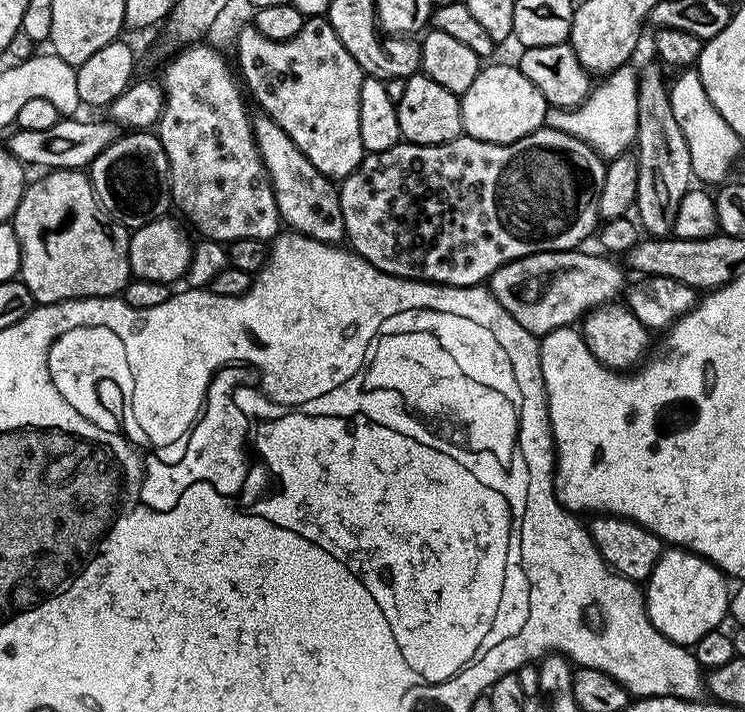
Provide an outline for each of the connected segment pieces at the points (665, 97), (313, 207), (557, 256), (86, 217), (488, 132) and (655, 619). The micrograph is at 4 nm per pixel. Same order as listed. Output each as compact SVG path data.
M656 68L642 69L636 88L640 93L634 96L634 102L638 106L638 126L634 141L638 182L634 212L638 217L639 227L649 237L664 238L672 232L678 206L694 180L690 150L683 136L682 126L674 120L669 85L666 82L664 84L663 74Z
M258 114L252 119L255 142L259 148L267 174L271 178L271 186L275 191L275 201L281 221L291 230L312 237L324 243L339 243L344 237L345 222L342 220L341 200L337 185L326 177L296 146L292 139L270 117Z
M569 250L567 252L531 252L517 260L502 265L495 274L490 277L490 291L492 297L498 301L526 330L534 334L553 332L559 328L566 328L583 321L584 317L598 308L617 299L616 296L625 291L626 279L625 269L620 268L592 268L592 256L585 250Z
M58 169L56 171L48 170L36 181L29 183L22 194L22 202L18 202L18 210L12 215L10 223L17 232L18 242L21 246L21 266L19 270L19 279L24 281L24 285L30 290L33 301L37 305L57 304L63 300L85 300L95 296L120 296L124 288L128 285L130 273L128 271L128 237L129 229L118 221L109 217L108 213L100 206L100 199L96 197L96 191L92 188L92 181L89 173L84 170L76 171L74 169Z
M492 64L481 67L478 78L470 82L470 90L466 90L460 96L460 109L462 110L463 135L472 136L482 142L494 142L495 144L509 144L518 142L518 138L526 138L534 130L545 127L544 119L549 110L546 98L542 98L542 90L522 74L519 67L508 64Z
M672 546L661 551L660 561L646 581L648 621L675 644L694 646L702 634L715 632L723 625L720 623L728 616L729 595L729 581L719 568L698 554Z

